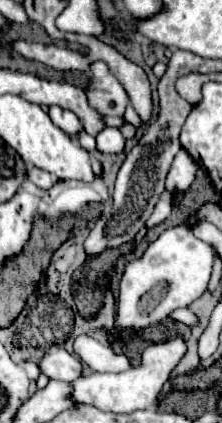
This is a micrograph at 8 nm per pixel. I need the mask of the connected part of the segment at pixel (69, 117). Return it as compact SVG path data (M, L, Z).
M49 106L49 116L51 116L53 124L59 126L61 130L65 130L71 138L75 138L75 134L83 128L81 122L79 122L79 118L77 118L73 112L63 110L63 108L59 108L59 106Z

